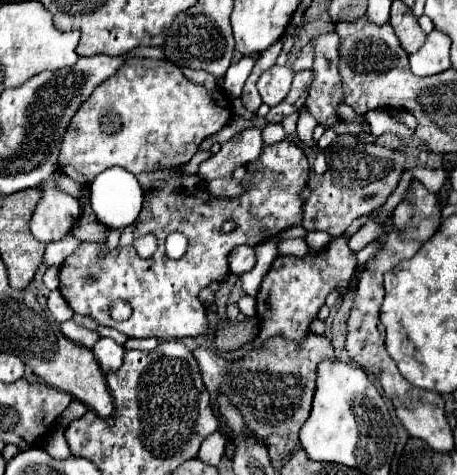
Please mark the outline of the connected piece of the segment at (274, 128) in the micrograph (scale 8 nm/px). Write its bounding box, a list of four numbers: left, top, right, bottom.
[262,124,284,146]

